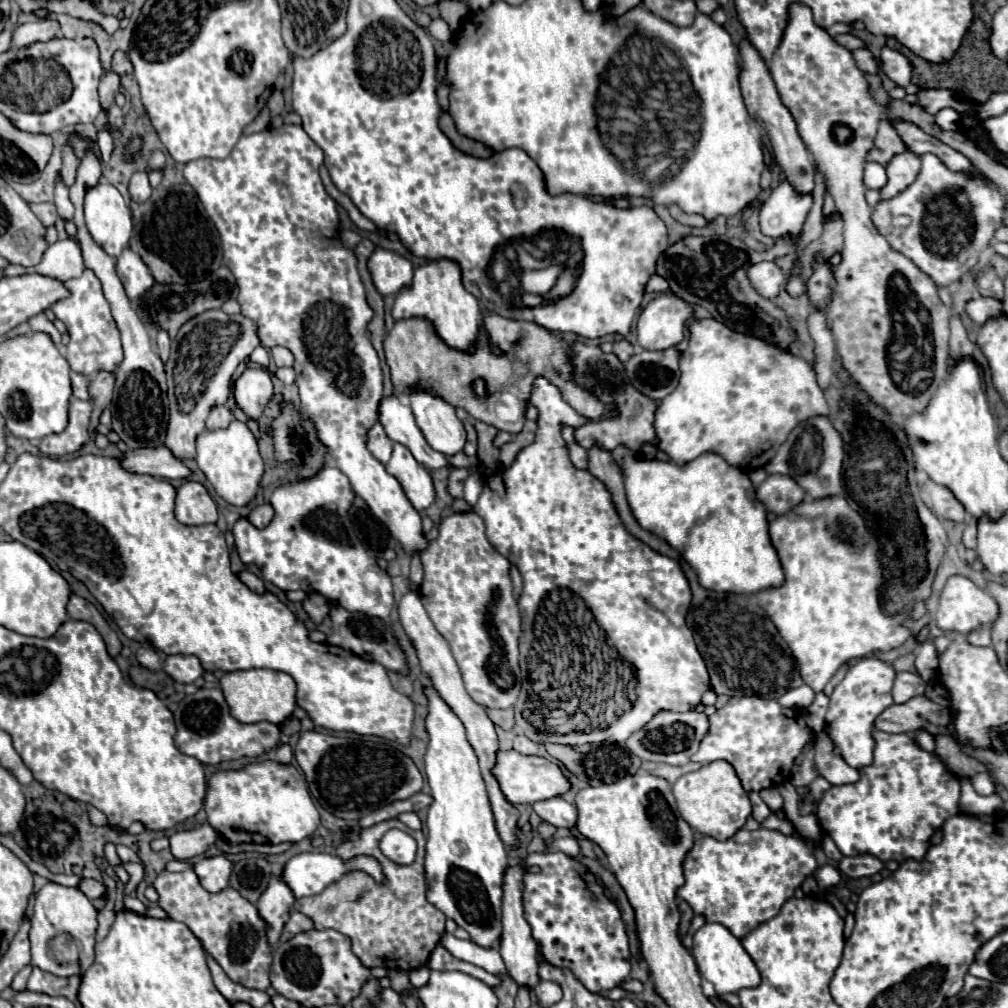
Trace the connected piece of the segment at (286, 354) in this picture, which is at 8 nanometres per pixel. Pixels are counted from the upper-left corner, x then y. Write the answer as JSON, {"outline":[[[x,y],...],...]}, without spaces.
{"outline":[[[272,347],[270,351],[272,351],[272,357],[274,357],[278,367],[292,367],[294,357],[292,357],[292,353],[286,347]]]}

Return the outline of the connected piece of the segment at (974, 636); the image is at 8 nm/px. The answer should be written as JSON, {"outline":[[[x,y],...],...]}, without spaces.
{"outline":[[[978,627],[974,631],[970,631],[966,635],[968,643],[972,645],[978,645],[978,647],[988,647],[992,641],[990,641],[990,627]]]}

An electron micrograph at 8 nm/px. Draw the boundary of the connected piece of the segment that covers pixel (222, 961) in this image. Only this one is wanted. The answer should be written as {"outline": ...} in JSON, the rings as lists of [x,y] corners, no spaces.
{"outline":[[[186,869],[182,873],[162,871],[154,881],[154,889],[158,893],[158,905],[166,911],[166,915],[186,923],[200,939],[204,951],[216,959],[234,983],[262,991],[270,985],[268,971],[272,963],[272,949],[266,937],[266,923],[260,919],[256,905],[246,901],[232,887],[220,893],[208,893],[198,883],[194,869]]]}

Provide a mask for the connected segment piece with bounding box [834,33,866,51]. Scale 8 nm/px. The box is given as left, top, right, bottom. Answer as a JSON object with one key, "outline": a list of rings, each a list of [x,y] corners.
{"outline":[[[836,35],[834,37],[836,39],[836,43],[840,43],[842,47],[846,47],[848,51],[854,51],[854,49],[860,49],[860,47],[866,47],[866,43],[862,41],[862,39],[858,39],[858,37],[854,37],[854,35]]]}

